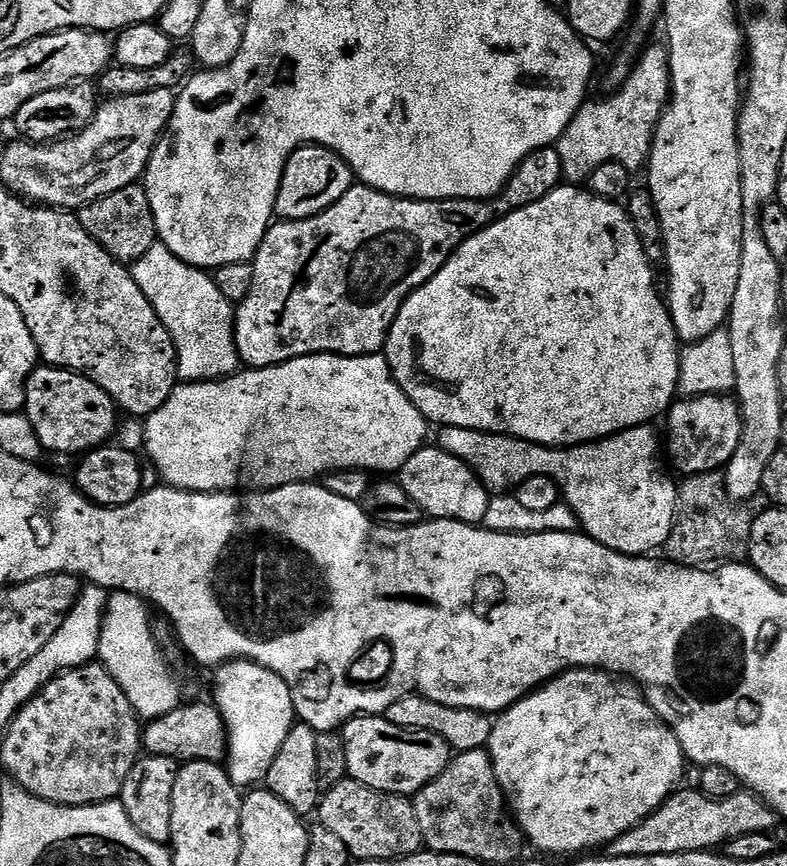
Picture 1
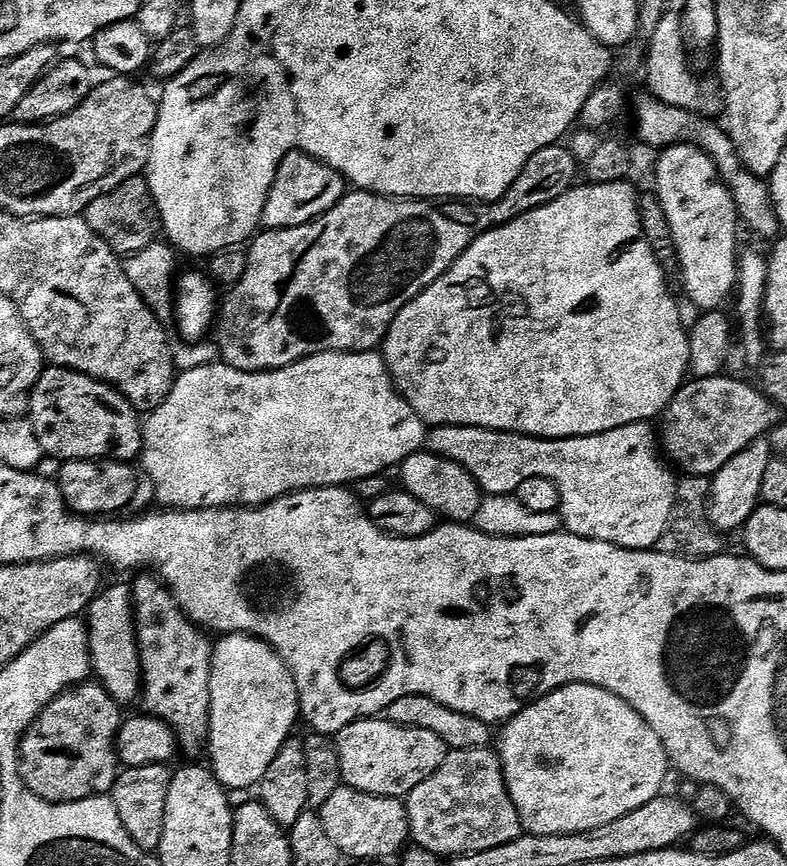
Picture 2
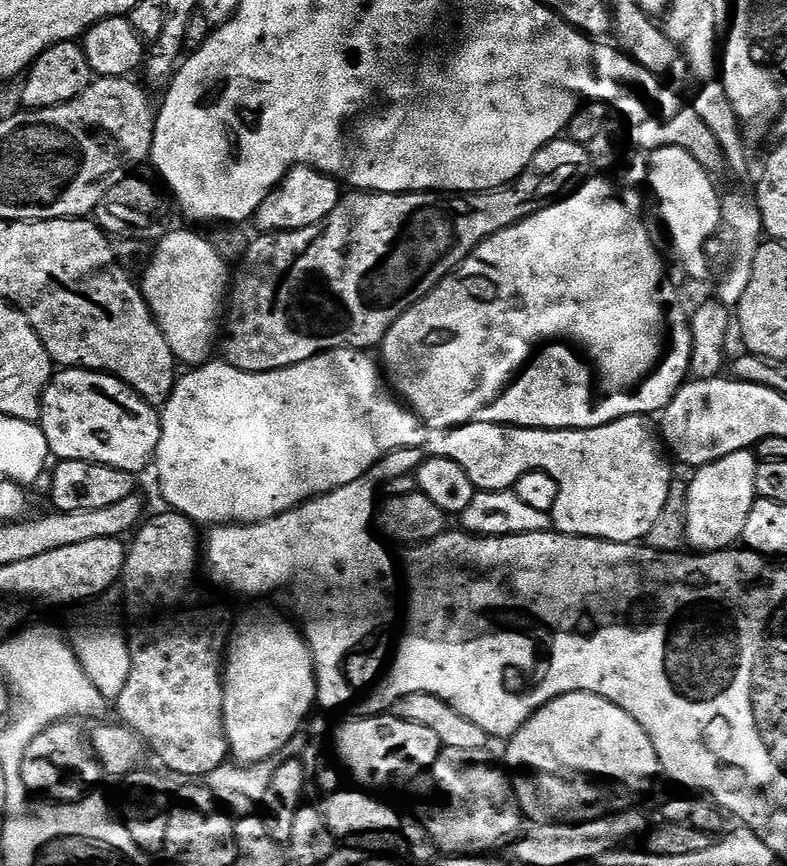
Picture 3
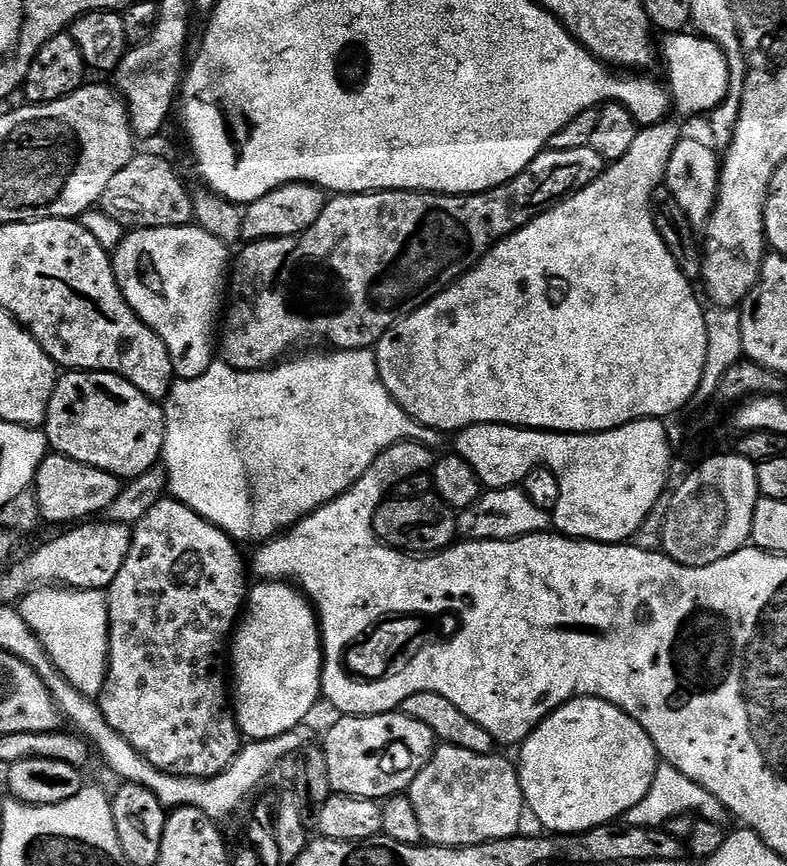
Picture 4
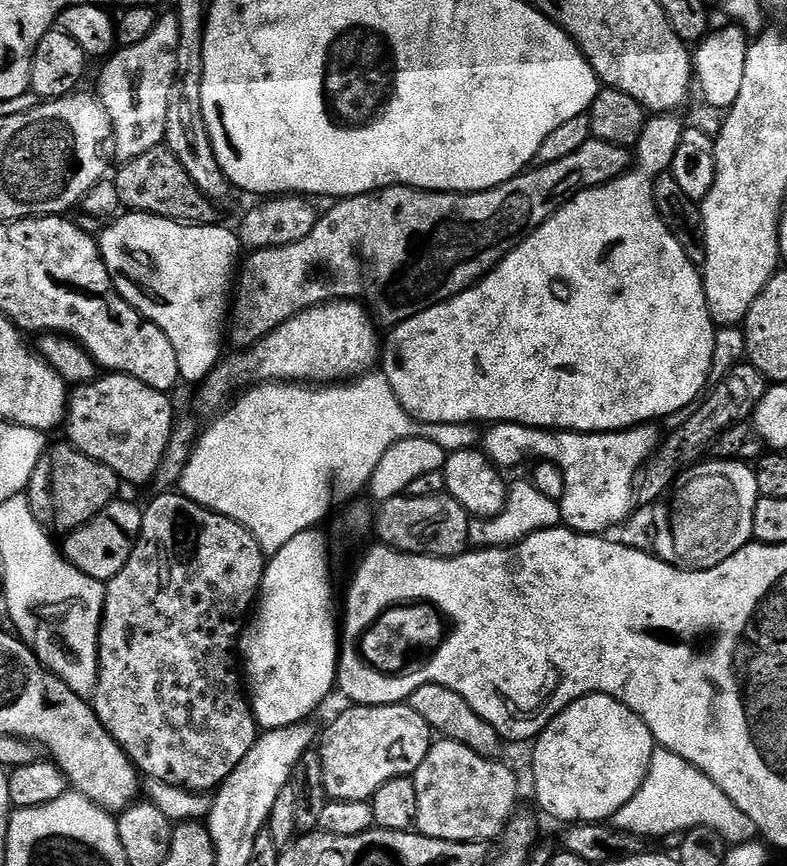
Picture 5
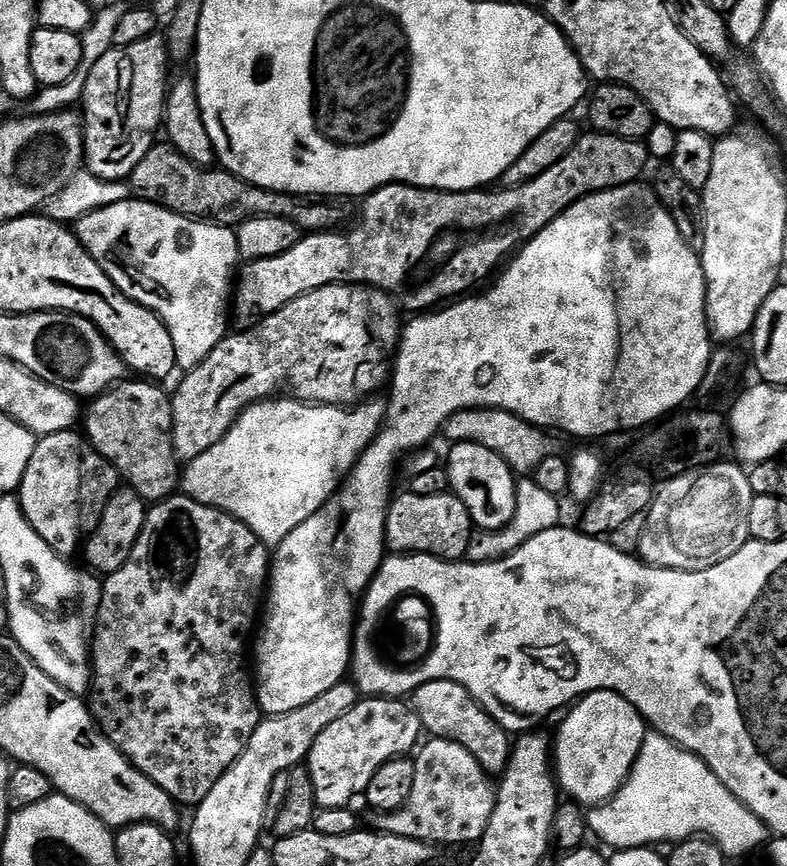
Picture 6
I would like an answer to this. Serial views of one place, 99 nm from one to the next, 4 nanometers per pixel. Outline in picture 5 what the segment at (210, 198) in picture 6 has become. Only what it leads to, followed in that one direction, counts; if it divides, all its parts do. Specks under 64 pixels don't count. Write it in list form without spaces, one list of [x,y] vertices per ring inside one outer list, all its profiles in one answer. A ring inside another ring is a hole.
[[[166,146],[146,150],[146,154],[121,163],[119,167],[114,175],[114,183],[120,203],[125,209],[179,220],[181,224],[217,223],[217,205],[200,193],[190,174],[182,170],[182,162],[178,162],[178,158],[174,158]]]

